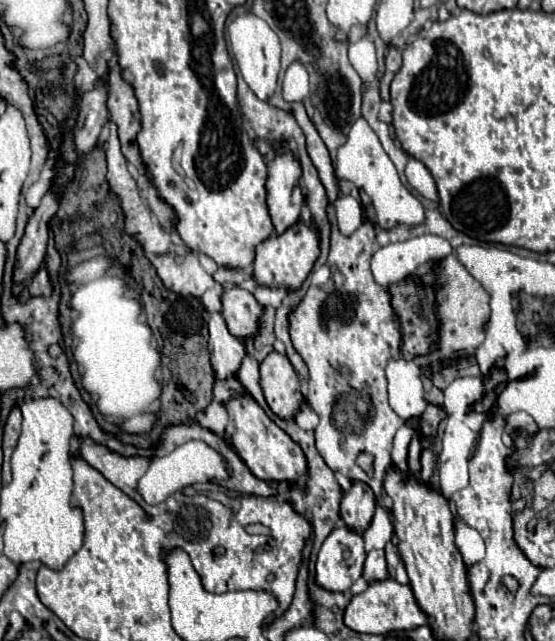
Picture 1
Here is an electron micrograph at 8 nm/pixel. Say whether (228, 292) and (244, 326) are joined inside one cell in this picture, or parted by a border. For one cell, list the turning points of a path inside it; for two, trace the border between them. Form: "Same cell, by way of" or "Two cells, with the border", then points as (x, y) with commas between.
Same cell, by way of (239, 309)

